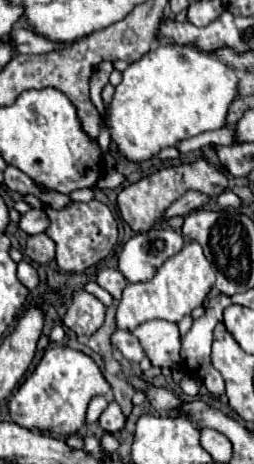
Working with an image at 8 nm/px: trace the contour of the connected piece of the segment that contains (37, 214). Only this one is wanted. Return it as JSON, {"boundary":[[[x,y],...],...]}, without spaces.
{"boundary":[[[30,209],[26,215],[22,215],[20,219],[20,229],[26,231],[28,235],[36,235],[36,233],[44,233],[46,227],[50,225],[50,219],[46,215],[46,211],[40,209]]]}

